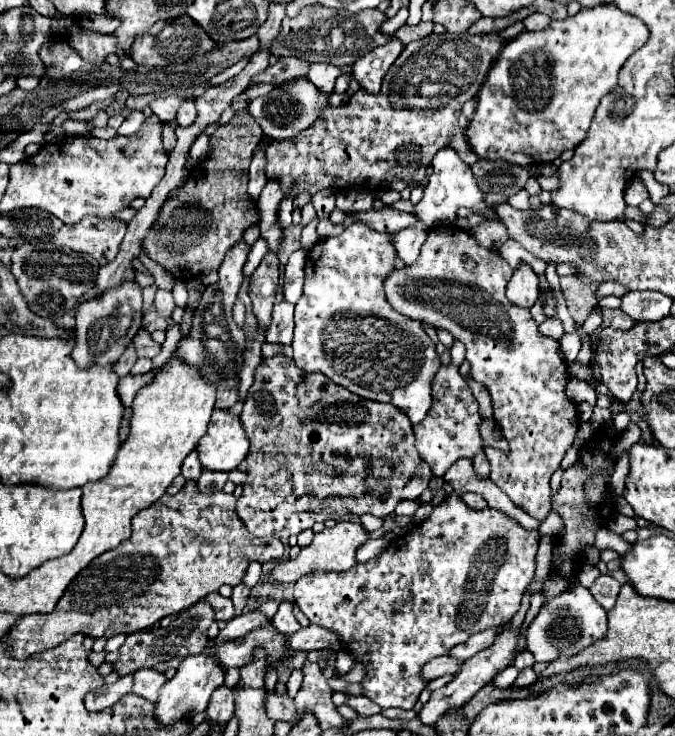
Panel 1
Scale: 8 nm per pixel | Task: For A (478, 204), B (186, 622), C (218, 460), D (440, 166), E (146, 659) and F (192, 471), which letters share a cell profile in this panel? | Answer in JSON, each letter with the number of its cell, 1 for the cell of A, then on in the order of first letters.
{"A":1,"B":2,"C":3,"D":1,"E":2,"F":4}

